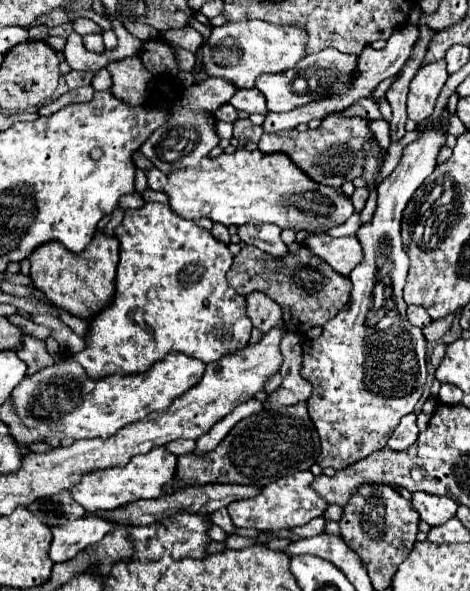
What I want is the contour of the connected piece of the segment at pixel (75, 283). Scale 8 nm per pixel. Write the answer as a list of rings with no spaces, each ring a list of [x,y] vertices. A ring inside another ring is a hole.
[[[98,232],[88,244],[88,248],[84,248],[80,254],[72,254],[62,242],[42,244],[28,258],[32,264],[32,284],[46,294],[50,304],[88,320],[112,300],[114,274],[118,266],[118,248],[120,242],[116,240],[116,236],[108,236],[104,232]]]

